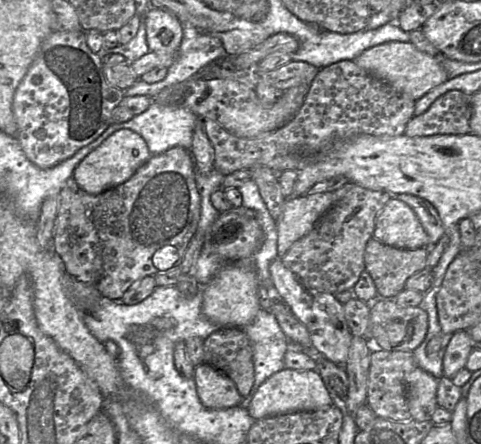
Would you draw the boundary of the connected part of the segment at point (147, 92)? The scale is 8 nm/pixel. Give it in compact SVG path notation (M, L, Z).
M183 22L182 28L182 42L174 63L168 68L167 76L152 84L138 79L124 91L124 96L144 95L153 98L164 88L196 76L214 61L227 56L222 42L217 37L201 34L199 31L202 29L189 22Z

